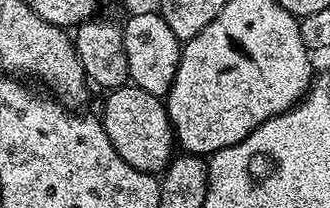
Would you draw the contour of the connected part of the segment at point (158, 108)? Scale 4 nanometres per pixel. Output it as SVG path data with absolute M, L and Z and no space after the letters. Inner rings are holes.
M130 82L120 88L110 89L106 96L101 119L105 134L109 134L109 142L113 142L113 150L117 150L117 154L121 154L121 158L125 158L133 170L162 173L171 163L177 148L166 103L160 97L149 94L149 90L141 90Z

